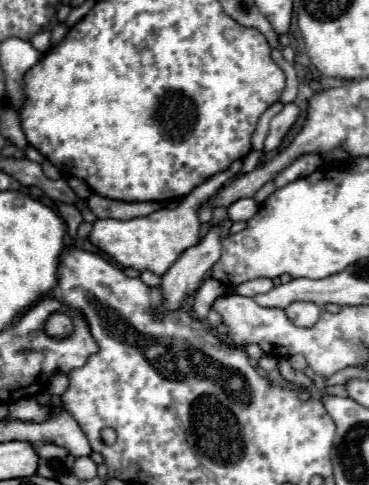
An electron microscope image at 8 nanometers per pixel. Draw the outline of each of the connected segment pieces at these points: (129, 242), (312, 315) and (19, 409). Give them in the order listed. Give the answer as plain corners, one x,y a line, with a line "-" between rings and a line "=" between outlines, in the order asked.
234,162
226,172
214,174
210,180
206,180
204,184
194,188
194,192
184,196
180,206
174,210
162,208
144,218
132,218
132,220
114,220
114,218
96,220
88,238
96,248
106,252
120,266
136,268
140,272
150,270
150,272
162,276
162,272
166,272
166,268
170,268
170,264
174,264
174,260
186,248
190,248
190,244
196,244
200,240
200,220
196,216
198,206
202,202
206,202
206,198
214,196
230,178
234,178
240,172
240,168
242,168
242,162
=
292,302
286,308
286,316
298,326
314,326
322,314
322,308
314,302
=
22,398
10,404
10,416
6,420
34,420
42,422
50,416
50,406
40,406
34,398

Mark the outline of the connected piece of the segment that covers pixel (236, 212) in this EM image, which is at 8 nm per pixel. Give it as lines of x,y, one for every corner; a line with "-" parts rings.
242,198
228,208
228,218
232,222
238,222
238,220
246,222
250,220
250,216
254,216
254,212
258,212
258,204
254,202
254,198

